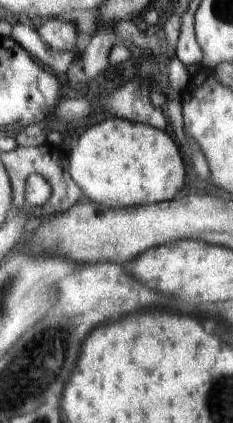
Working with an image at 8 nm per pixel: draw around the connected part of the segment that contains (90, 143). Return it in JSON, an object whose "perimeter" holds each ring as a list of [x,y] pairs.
{"perimeter":[[[115,116],[89,127],[68,151],[67,167],[85,200],[106,208],[167,202],[185,185],[185,165],[177,143],[158,128]]]}

